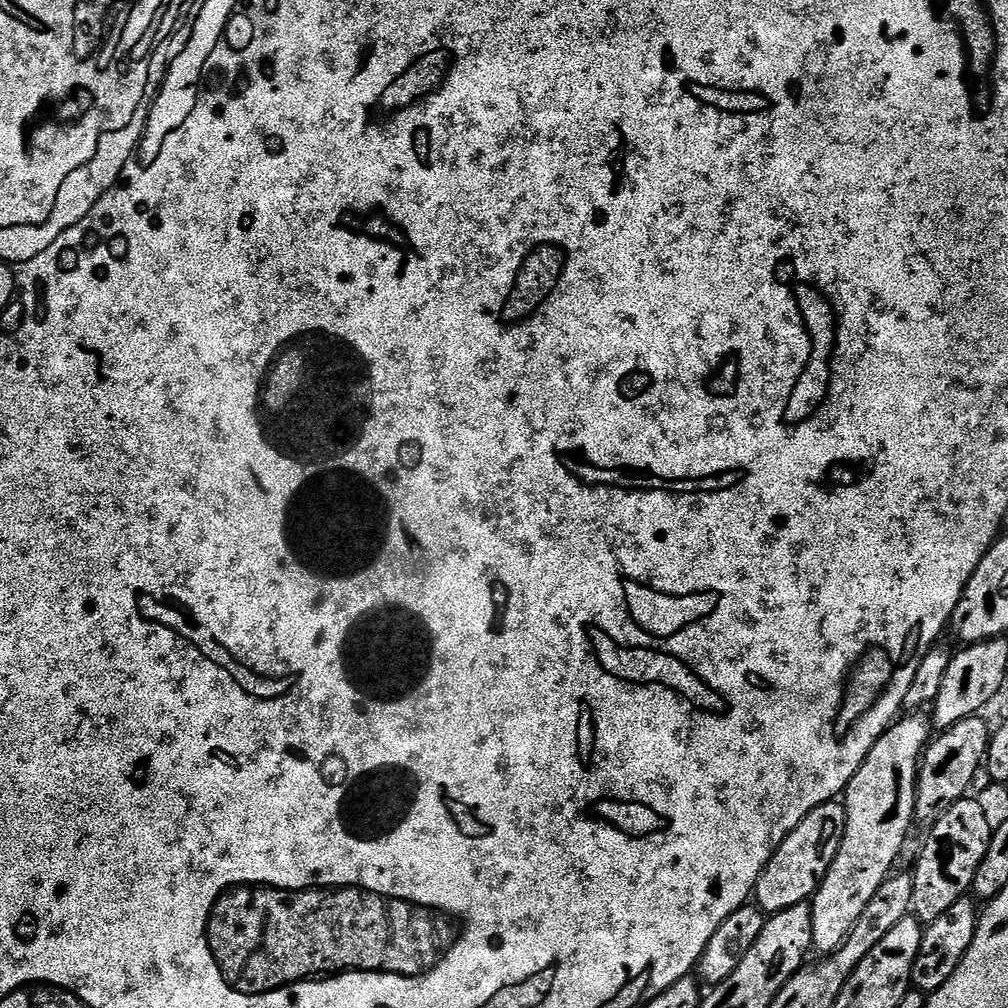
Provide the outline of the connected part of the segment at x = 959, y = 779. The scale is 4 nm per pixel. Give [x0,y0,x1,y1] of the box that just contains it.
[915,715,990,829]

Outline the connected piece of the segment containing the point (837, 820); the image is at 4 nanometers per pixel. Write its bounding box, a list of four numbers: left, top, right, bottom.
[754,802,846,914]

